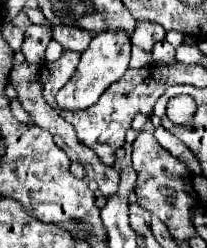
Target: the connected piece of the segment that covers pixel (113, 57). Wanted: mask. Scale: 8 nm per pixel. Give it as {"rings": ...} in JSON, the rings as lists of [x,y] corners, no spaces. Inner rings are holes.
{"rings":[[[97,34],[97,36],[93,36],[89,48],[81,54],[81,60],[77,64],[75,74],[57,92],[59,108],[85,110],[85,108],[93,106],[99,100],[99,96],[127,72],[129,52],[131,52],[131,40],[125,38],[125,34]]]}

